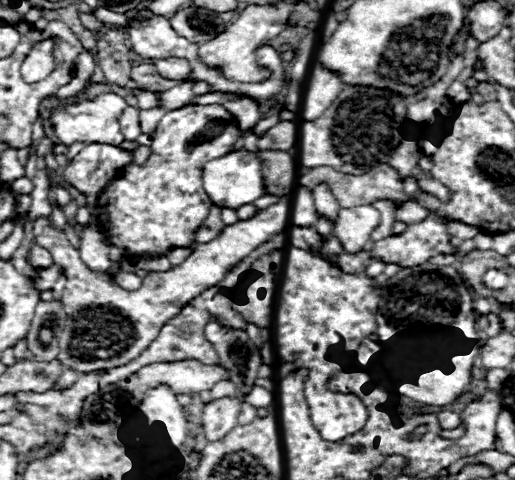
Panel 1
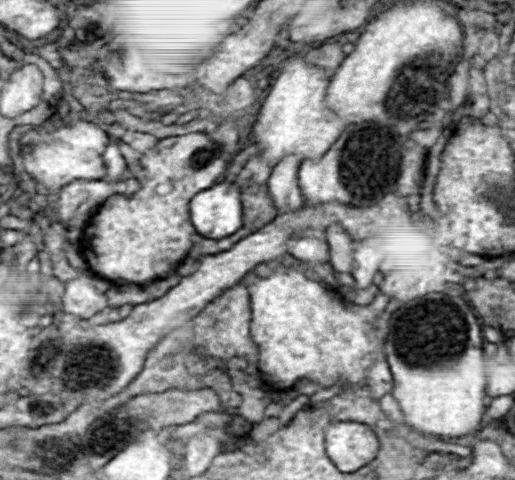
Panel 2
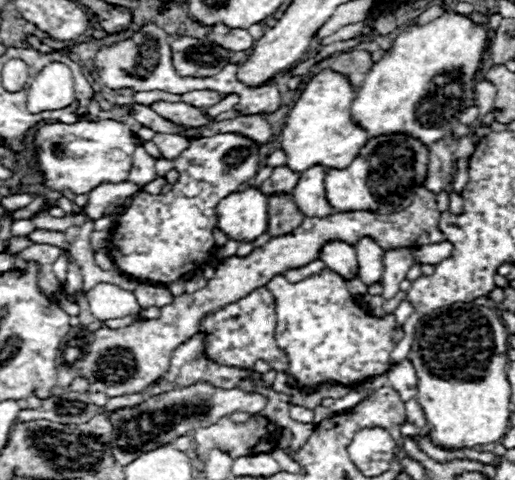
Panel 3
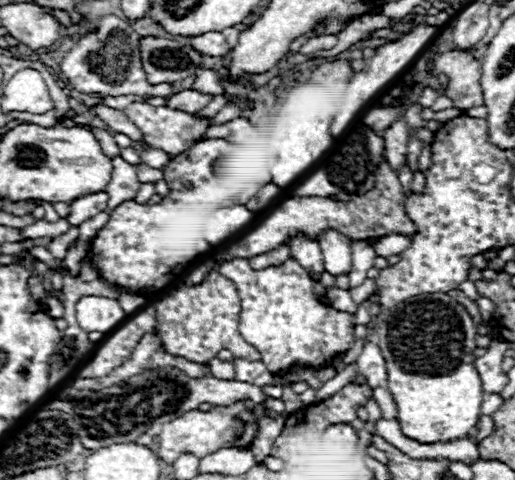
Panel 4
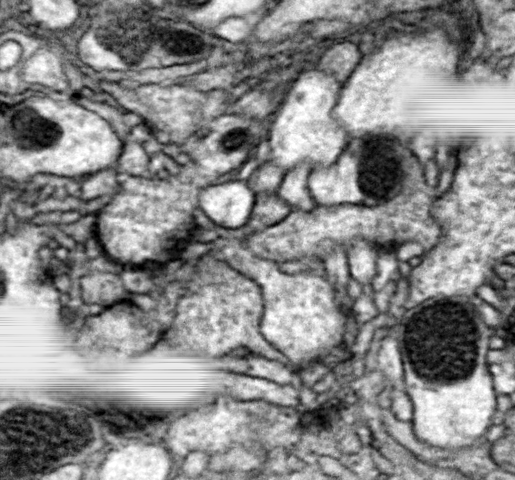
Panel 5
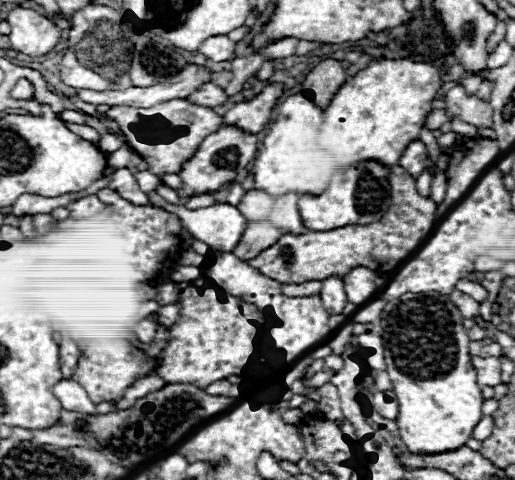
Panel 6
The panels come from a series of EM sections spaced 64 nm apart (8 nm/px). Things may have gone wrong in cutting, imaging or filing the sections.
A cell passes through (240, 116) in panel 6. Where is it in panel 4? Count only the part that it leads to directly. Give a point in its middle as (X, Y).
(239, 131)

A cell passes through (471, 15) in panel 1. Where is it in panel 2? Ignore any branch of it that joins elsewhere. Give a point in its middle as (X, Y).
(489, 48)

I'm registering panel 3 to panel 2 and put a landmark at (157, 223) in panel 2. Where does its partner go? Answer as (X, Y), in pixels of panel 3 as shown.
(185, 224)

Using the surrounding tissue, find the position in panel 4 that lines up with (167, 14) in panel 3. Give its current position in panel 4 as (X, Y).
(139, 16)

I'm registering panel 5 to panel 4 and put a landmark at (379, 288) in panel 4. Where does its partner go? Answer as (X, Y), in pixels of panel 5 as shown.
(399, 290)

